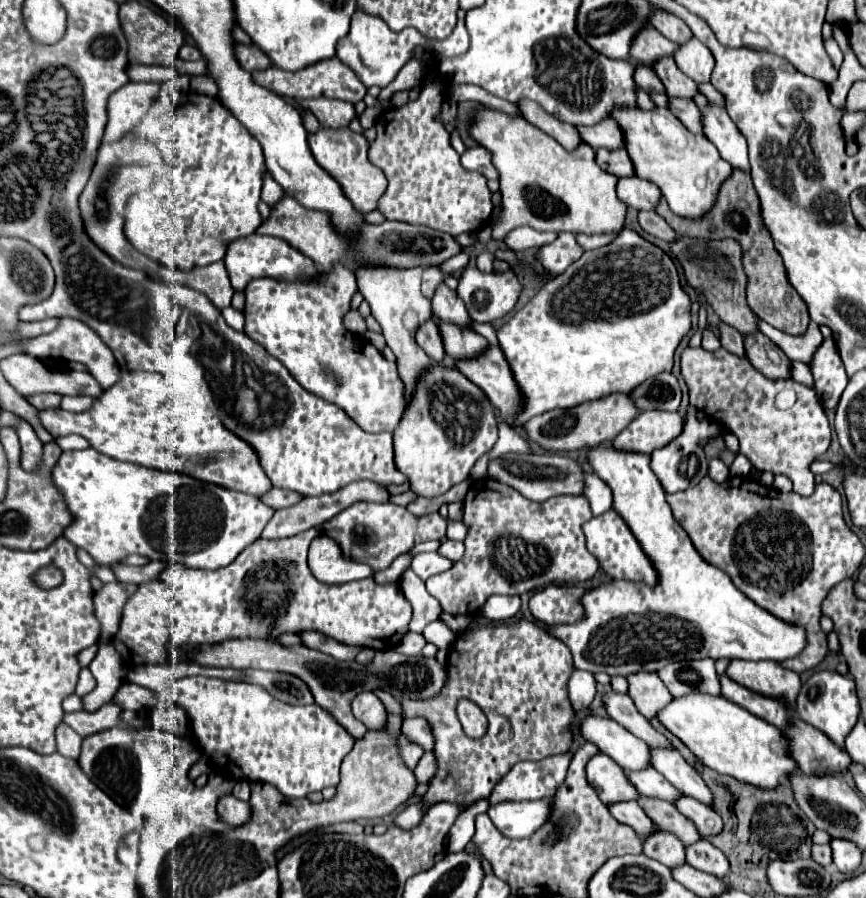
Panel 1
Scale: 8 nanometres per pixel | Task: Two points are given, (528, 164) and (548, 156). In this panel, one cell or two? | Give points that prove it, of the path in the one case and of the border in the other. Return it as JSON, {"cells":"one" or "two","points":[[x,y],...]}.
{"cells":"one","points":[[537,158]]}

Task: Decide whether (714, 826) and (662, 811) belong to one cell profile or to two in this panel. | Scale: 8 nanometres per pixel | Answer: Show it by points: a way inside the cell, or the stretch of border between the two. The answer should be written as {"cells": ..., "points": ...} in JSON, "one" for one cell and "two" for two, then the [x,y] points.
{"cells":"two","points":[[673,803],[674,807],[677,807],[677,810],[694,824],[694,827],[697,828],[702,837]]}

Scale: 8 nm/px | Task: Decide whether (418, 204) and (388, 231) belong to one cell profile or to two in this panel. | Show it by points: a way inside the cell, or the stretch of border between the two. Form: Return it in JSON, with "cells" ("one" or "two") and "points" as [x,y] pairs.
{"cells":"two","points":[[386,221],[401,221],[414,225],[425,225],[427,228],[446,232],[455,237]]}

